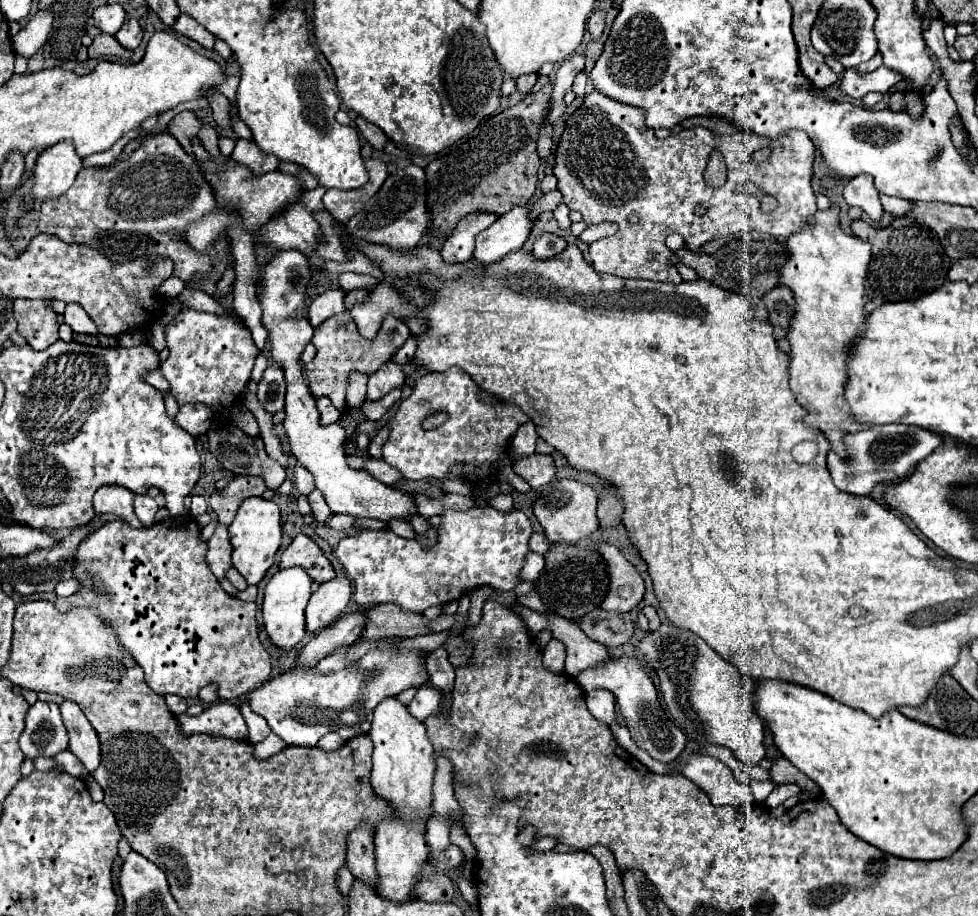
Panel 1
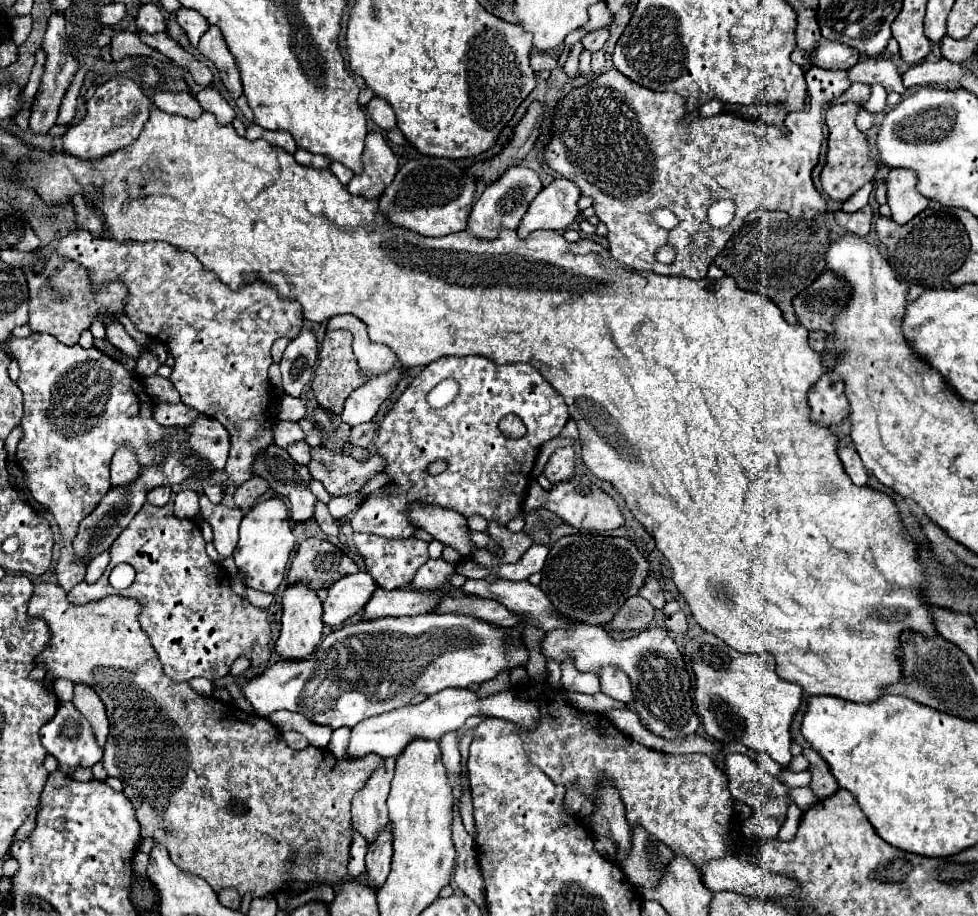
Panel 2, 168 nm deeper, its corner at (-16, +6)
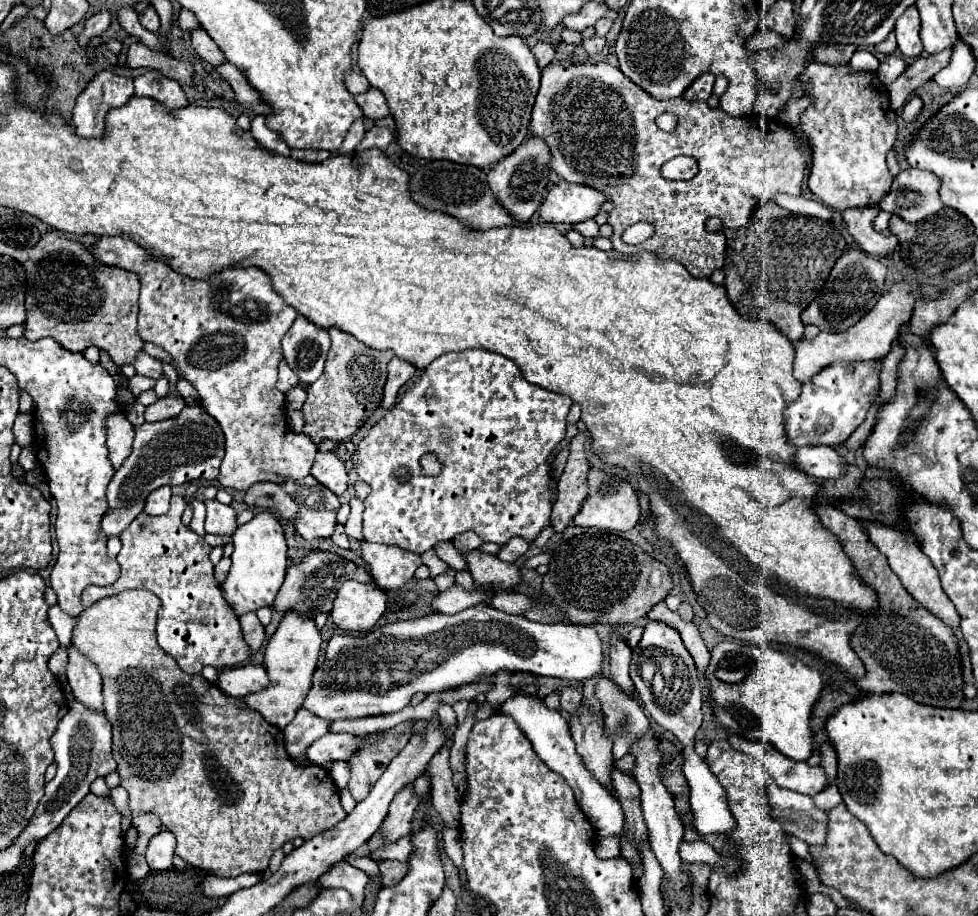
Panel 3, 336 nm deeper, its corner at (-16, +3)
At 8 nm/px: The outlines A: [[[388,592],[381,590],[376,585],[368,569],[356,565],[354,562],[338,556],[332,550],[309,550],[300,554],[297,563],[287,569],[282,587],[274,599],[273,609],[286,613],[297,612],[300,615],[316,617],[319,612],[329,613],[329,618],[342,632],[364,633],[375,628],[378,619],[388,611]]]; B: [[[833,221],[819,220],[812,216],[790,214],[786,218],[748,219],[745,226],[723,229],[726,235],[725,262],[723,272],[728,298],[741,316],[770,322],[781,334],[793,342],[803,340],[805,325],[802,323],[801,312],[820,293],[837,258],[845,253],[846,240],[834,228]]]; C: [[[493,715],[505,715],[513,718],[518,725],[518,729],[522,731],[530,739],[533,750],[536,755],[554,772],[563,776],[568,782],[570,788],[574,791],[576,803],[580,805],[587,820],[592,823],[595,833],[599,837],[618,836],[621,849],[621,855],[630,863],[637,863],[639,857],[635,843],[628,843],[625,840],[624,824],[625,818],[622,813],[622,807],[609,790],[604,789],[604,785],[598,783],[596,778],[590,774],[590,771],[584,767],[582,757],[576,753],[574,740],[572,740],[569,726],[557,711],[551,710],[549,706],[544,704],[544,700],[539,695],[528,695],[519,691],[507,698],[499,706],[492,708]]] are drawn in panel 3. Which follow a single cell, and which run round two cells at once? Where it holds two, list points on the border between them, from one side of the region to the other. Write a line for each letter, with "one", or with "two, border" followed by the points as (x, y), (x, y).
A: two, border (373, 581), (346, 579), (337, 590), (329, 613)
B: one
C: one

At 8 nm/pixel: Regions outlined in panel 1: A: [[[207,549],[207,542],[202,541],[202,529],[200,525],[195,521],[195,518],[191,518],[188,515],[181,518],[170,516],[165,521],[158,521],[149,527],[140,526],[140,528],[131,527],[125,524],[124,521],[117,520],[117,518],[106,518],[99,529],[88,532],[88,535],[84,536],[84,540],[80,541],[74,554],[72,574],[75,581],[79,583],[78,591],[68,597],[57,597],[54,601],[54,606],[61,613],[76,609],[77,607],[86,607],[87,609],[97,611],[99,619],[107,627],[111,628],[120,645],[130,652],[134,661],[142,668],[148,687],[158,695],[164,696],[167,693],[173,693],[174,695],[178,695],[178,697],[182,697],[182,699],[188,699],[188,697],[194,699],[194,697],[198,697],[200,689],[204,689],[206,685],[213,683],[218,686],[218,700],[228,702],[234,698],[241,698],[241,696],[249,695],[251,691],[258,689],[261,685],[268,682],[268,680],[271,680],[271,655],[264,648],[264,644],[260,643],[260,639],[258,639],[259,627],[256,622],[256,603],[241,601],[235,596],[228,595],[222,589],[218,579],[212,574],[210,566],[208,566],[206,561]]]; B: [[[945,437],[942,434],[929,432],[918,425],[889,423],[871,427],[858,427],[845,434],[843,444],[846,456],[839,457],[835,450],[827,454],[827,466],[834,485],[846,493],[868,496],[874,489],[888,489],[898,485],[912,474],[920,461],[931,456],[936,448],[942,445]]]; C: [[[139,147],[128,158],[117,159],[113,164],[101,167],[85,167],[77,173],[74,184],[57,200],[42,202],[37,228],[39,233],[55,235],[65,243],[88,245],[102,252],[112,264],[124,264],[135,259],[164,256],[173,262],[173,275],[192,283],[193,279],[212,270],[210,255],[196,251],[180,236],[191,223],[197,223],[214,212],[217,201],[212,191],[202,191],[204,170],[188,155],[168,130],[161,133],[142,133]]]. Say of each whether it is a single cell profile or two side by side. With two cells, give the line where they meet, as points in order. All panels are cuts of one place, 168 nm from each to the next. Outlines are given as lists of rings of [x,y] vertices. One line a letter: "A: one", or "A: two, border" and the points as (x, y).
A: one
B: one
C: one

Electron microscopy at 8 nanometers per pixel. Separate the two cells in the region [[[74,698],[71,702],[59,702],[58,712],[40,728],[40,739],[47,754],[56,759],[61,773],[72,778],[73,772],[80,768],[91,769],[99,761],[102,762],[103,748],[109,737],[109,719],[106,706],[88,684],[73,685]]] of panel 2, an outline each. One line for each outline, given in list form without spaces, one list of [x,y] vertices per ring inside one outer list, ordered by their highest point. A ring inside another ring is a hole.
[[[74,682],[73,692],[74,698],[71,702],[81,715],[91,723],[99,747],[104,748],[107,737],[109,737],[109,719],[106,706],[96,693],[95,688],[88,684]]]
[[[59,702],[55,717],[40,728],[39,734],[47,754],[56,759],[59,771],[67,778],[72,778],[75,770],[80,768],[91,769],[99,761],[102,762],[103,748],[100,748],[96,741],[94,728],[72,702]]]

